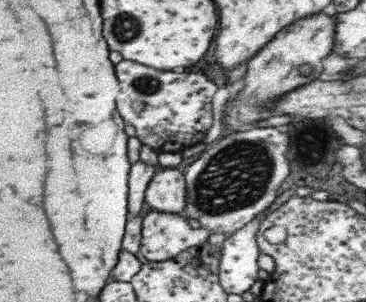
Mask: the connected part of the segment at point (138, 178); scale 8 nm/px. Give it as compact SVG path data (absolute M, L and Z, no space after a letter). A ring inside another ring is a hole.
M137 161L130 165L127 181L127 211L129 211L129 217L135 217L139 215L139 211L143 209L143 193L149 183L149 179L153 177L153 174L157 170L157 166L147 165L143 161Z

